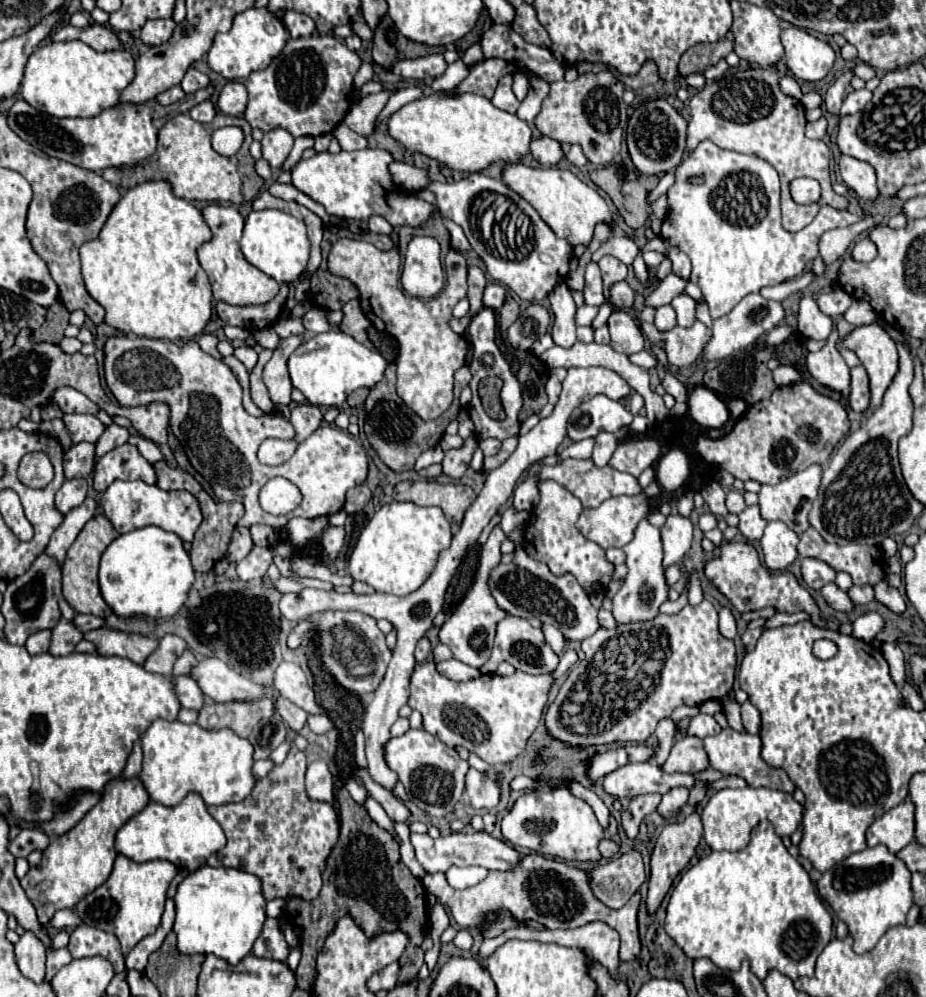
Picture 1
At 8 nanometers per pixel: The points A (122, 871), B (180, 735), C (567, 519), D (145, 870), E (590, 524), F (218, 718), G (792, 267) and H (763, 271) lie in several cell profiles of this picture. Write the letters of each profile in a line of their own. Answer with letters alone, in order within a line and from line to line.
A D
B
C
E
F
G H

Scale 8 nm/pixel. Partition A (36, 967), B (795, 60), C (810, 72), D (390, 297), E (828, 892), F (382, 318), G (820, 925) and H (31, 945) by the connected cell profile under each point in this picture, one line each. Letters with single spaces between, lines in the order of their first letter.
A H
B C
D F
E
G

